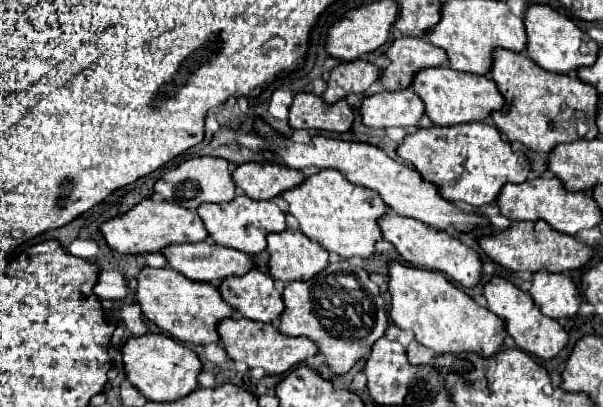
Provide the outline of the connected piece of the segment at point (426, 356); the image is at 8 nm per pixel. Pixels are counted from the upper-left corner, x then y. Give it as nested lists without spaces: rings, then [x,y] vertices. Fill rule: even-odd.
[[[411,341],[411,343],[409,343],[409,347],[407,347],[407,357],[409,357],[409,363],[411,363],[411,365],[423,365],[423,363],[427,365],[427,363],[431,363],[431,361],[433,361],[435,353],[433,353],[431,349],[423,347],[421,343]]]

